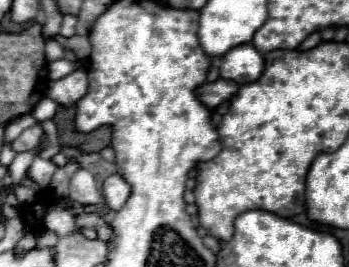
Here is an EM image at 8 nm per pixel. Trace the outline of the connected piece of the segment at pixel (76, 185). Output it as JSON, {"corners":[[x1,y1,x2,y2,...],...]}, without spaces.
{"corners":[[77,170,69,184,69,200,81,202,81,204,103,204,103,184,89,172,89,170]]}

